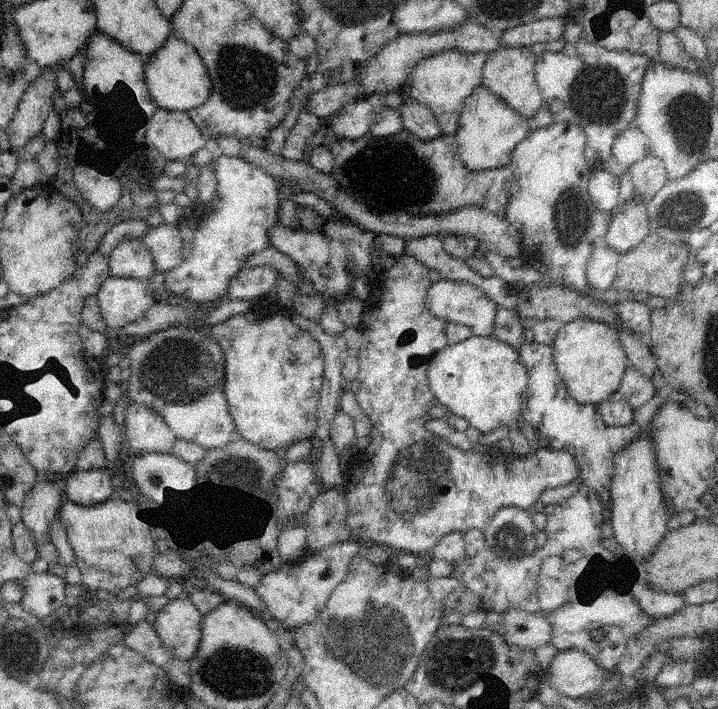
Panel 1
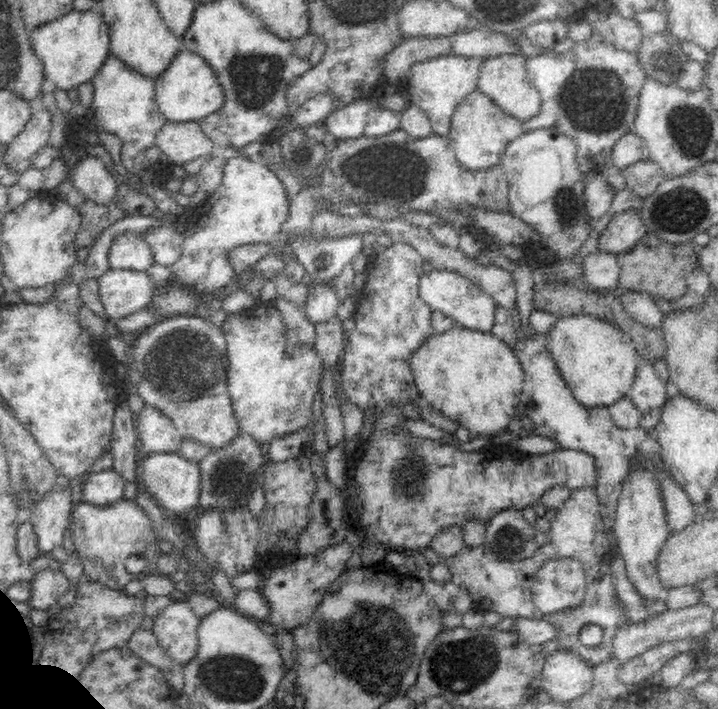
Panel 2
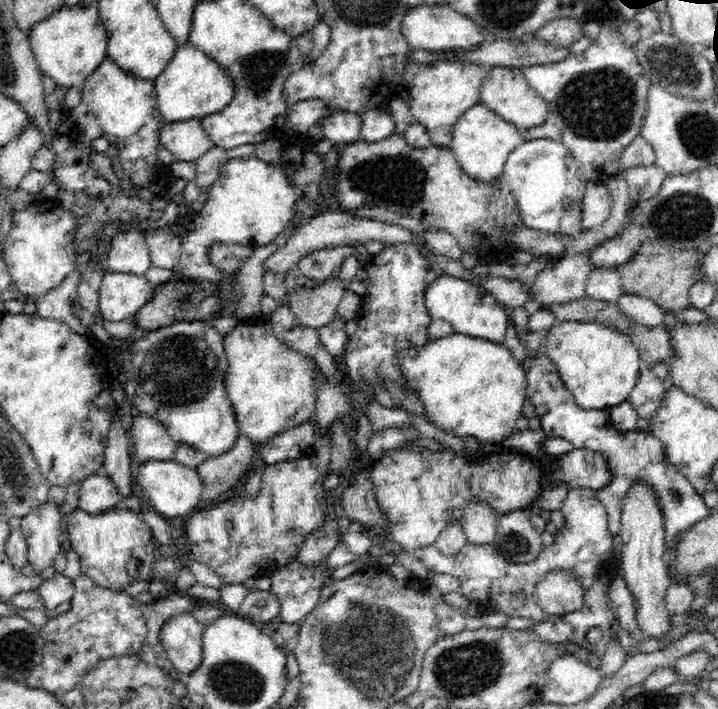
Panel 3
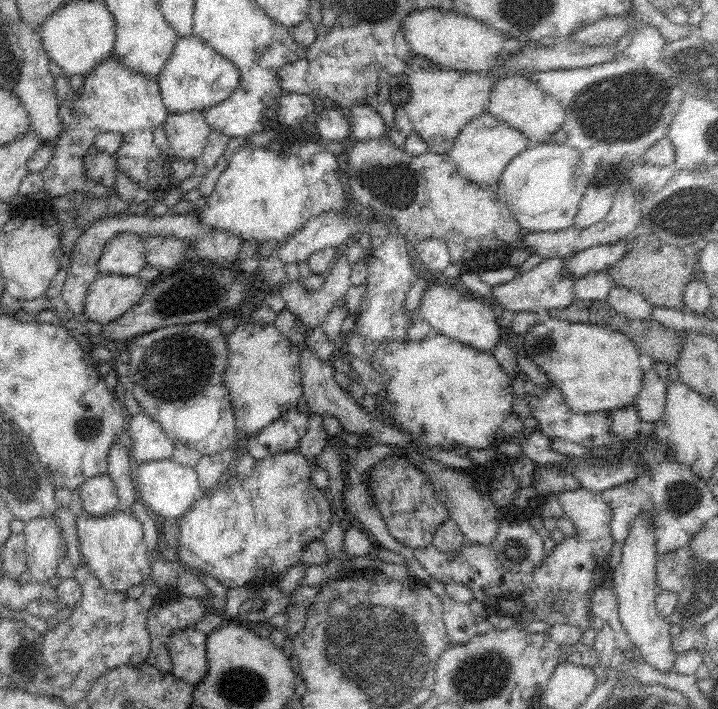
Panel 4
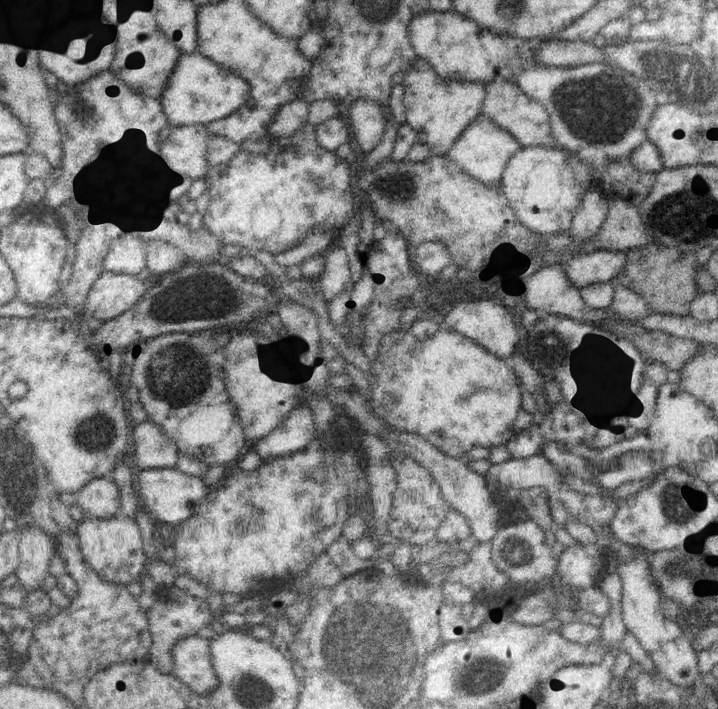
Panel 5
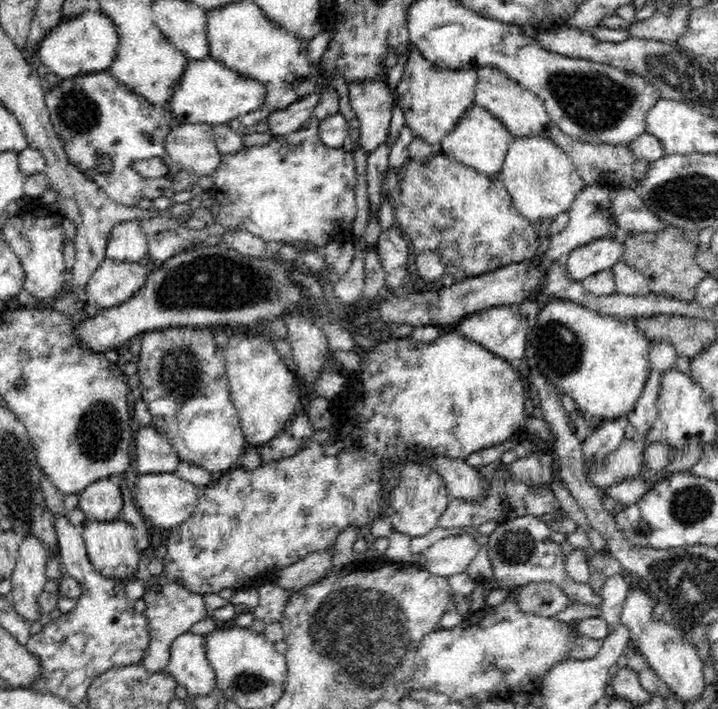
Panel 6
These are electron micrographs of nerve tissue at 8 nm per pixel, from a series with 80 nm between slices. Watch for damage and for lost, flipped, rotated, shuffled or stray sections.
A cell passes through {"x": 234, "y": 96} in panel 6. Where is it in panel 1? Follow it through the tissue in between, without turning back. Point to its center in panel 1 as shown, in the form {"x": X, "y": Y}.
{"x": 177, "y": 78}

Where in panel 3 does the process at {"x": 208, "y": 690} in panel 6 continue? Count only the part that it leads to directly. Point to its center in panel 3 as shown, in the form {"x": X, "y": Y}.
{"x": 182, "y": 636}

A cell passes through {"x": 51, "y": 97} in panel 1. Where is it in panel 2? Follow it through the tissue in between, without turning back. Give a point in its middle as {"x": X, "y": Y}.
{"x": 20, "y": 151}

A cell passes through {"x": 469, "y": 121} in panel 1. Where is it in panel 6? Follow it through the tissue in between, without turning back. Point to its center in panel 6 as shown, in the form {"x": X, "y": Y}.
{"x": 481, "y": 139}

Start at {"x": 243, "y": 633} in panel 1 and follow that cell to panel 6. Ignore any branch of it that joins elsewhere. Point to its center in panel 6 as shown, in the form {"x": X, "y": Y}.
{"x": 247, "y": 669}

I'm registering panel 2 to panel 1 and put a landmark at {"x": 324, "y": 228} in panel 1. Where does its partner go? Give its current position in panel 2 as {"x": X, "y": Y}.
{"x": 322, "y": 221}

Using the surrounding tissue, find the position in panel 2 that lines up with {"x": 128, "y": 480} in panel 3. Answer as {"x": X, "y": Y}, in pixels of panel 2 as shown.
{"x": 134, "y": 476}

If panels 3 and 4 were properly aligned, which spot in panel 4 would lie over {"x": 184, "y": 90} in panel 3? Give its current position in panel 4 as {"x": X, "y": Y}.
{"x": 184, "y": 78}

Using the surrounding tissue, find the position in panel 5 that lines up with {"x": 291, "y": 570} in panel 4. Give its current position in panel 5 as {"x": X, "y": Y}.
{"x": 294, "y": 572}

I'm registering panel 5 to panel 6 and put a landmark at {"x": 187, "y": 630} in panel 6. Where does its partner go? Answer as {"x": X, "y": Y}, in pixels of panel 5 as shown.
{"x": 196, "y": 639}

